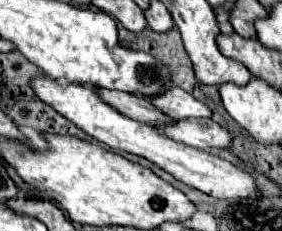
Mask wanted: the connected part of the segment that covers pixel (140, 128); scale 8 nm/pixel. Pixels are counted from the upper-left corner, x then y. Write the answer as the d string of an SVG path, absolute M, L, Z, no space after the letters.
M48 78L32 80L32 88L42 102L56 108L62 116L66 116L70 122L74 122L78 128L82 128L86 134L90 134L98 142L102 142L110 148L118 148L118 150L142 156L142 158L154 162L156 166L160 166L162 170L170 172L176 180L180 180L192 188L198 188L214 198L258 198L260 196L258 188L254 184L254 178L248 172L244 172L242 168L230 164L228 160L212 156L204 150L174 142L166 136L158 134L152 126L118 114L118 110L110 108L104 100L98 100L98 94L94 92L94 88L82 88L80 84L62 84L62 82L48 80Z

